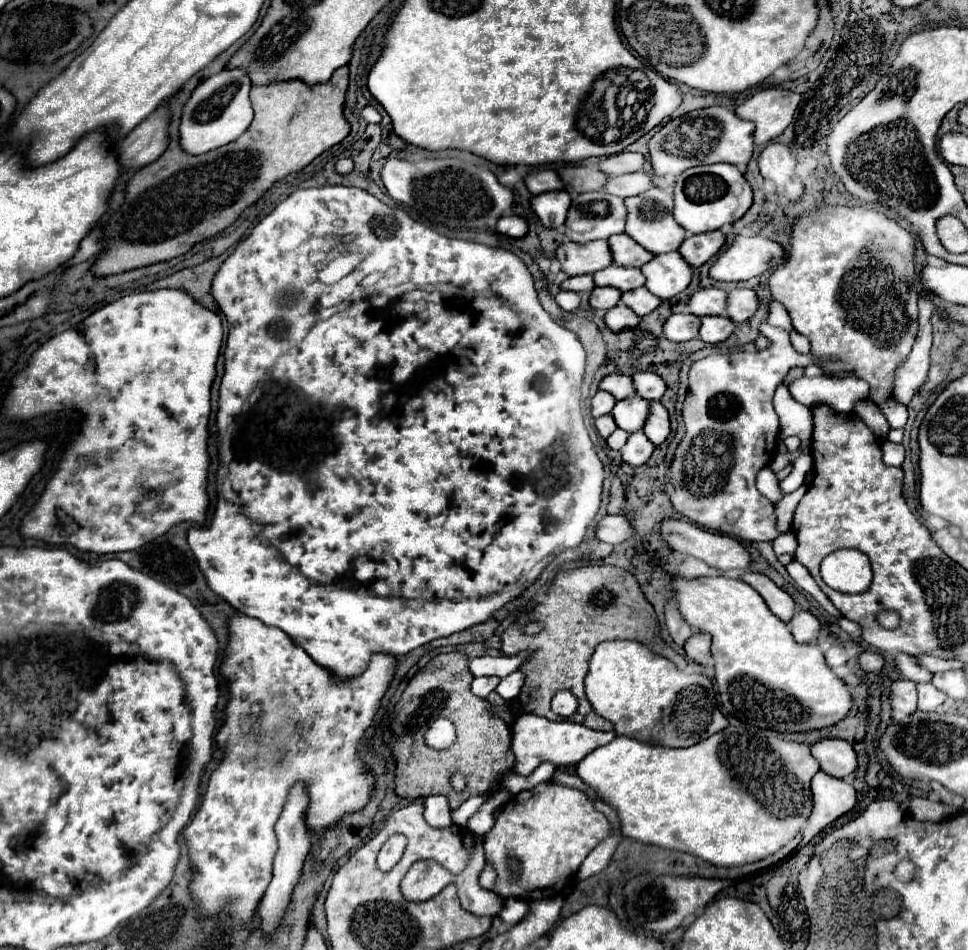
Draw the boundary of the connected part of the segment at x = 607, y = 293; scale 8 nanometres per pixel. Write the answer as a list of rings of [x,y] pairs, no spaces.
[[[610,286],[594,288],[592,296],[590,296],[590,306],[594,310],[610,310],[620,302],[620,296],[622,296],[622,292],[618,292],[616,288],[610,288]]]

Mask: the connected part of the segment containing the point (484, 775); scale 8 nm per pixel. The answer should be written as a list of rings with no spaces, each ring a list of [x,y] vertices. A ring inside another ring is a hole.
[[[462,652],[438,654],[410,680],[402,700],[396,706],[390,732],[386,734],[386,740],[398,758],[398,796],[416,800],[442,794],[448,798],[450,808],[458,808],[470,796],[490,792],[504,774],[514,770],[514,752],[510,748],[512,732],[502,718],[492,714],[488,700],[482,700],[470,692],[472,680],[474,676],[468,668],[468,656]],[[436,718],[448,718],[456,726],[456,742],[446,750],[432,750],[424,738]],[[456,772],[470,776],[466,778],[466,788],[462,792],[452,788],[452,774]]]

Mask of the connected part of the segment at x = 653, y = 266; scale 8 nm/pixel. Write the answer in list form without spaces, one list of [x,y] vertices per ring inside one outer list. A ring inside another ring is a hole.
[[[680,252],[658,254],[640,270],[646,276],[646,288],[664,300],[670,300],[686,290],[694,276],[692,266],[688,266]]]

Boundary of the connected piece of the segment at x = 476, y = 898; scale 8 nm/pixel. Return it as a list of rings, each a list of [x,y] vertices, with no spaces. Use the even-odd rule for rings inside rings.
[[[476,840],[468,860],[468,868],[460,872],[454,880],[458,886],[458,898],[468,912],[474,912],[478,916],[498,916],[504,906],[504,900],[496,892],[480,886],[480,874],[484,864],[486,858],[482,850],[482,842]]]

